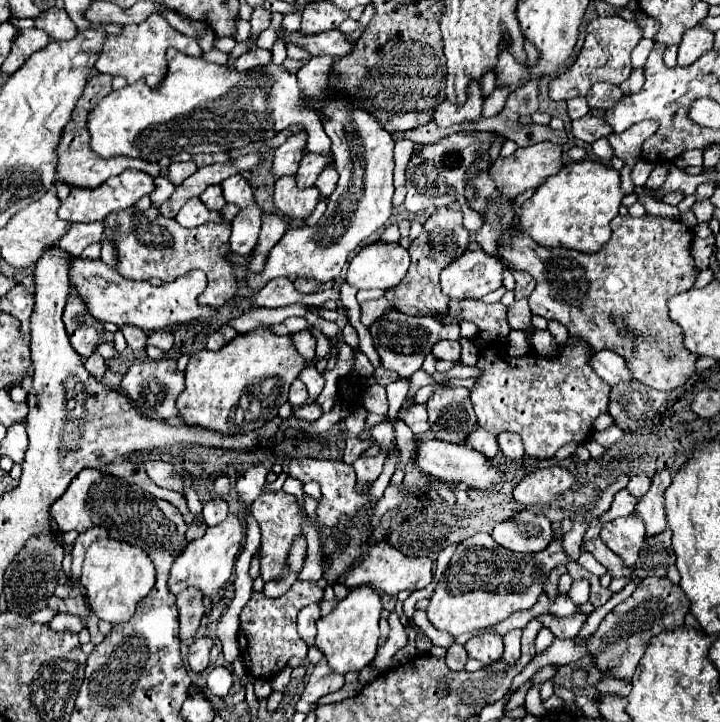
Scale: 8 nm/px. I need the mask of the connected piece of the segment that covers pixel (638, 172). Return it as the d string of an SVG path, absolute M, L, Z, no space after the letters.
M639 161L637 165L635 165L635 169L633 169L633 183L635 185L645 185L645 181L647 181L647 177L649 177L649 173L653 171L653 163L649 163L649 161Z

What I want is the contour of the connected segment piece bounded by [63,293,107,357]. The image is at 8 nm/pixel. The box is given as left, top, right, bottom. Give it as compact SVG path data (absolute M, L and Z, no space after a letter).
M71 293L67 297L63 323L65 323L73 349L81 357L89 357L95 351L95 347L105 341L103 337L107 331L101 327L101 323L97 319L93 319L89 313L85 313L83 301L75 293Z

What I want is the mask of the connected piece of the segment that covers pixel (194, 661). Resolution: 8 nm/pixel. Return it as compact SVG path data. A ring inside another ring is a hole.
M199 637L199 639L193 639L193 643L189 643L189 647L187 647L187 653L189 653L187 663L189 663L191 671L203 673L207 669L211 647L213 647L211 637Z

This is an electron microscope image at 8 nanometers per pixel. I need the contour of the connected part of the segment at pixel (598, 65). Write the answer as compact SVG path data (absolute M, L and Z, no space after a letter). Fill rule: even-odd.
M617 15L591 19L585 27L585 41L575 63L549 81L549 87L547 87L549 97L553 101L567 101L577 95L587 95L589 89L599 81L621 85L633 71L629 55L639 41L641 41L641 29L633 21L625 21Z

